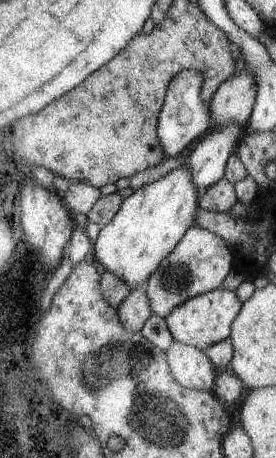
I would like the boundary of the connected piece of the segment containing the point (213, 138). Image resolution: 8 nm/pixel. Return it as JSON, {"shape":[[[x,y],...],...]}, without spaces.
{"shape":[[[224,126],[208,133],[188,155],[184,168],[198,193],[225,177],[225,165],[232,148],[238,145],[239,126]]]}

